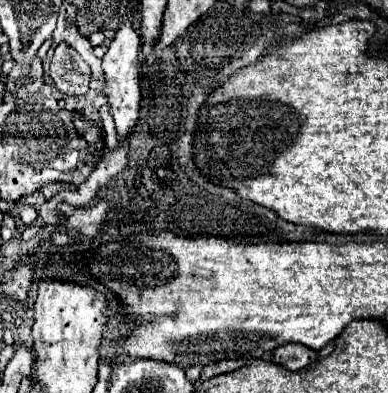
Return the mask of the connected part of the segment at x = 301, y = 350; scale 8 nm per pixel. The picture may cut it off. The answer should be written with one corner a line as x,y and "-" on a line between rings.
286,343
272,351
272,361
278,365
284,365
290,371
310,367
310,363
316,363
318,353
310,347
304,347
302,343

